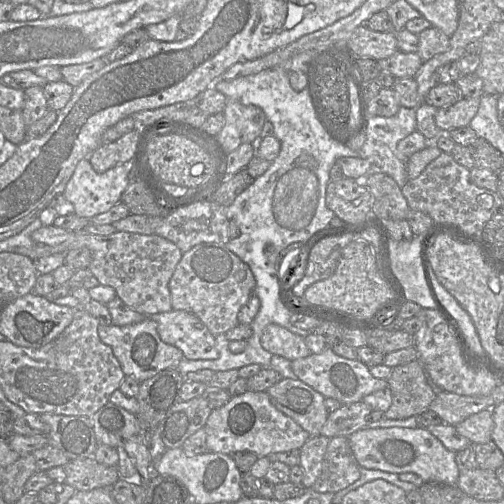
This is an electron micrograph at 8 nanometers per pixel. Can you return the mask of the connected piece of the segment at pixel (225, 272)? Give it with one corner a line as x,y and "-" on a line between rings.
202,243
194,246
183,256
169,282
173,310
186,311
197,316
217,336
238,325
238,312
254,293
256,281
250,267
231,252
226,244

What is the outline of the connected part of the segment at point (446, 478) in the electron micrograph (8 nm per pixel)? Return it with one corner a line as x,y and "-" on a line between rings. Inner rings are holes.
425,427
363,428
348,436
348,441
359,466
389,473
415,473
424,482
456,485
459,467
456,452
447,449

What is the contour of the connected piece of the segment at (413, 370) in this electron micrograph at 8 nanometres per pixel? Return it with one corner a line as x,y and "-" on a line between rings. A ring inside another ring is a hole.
418,359
392,368
387,382
392,397
391,406
384,412
387,419
418,416
429,408
436,396

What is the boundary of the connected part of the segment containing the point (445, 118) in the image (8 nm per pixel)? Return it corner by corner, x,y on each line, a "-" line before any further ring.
481,97
462,98
453,105
438,108
435,123
442,131
450,131
470,125
476,115

